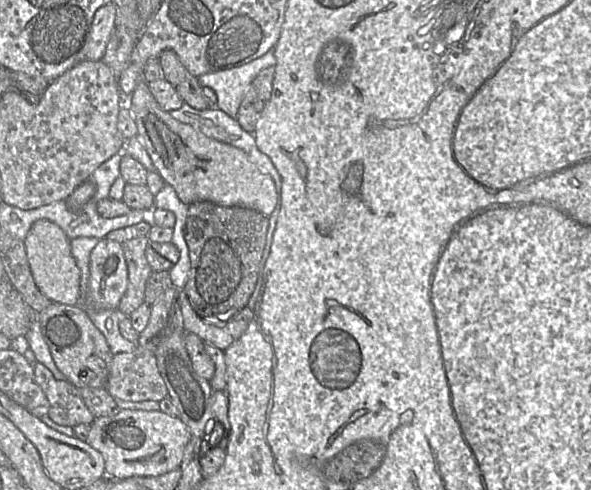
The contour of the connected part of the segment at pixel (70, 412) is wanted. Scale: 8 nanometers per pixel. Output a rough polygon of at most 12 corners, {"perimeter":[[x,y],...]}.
{"perimeter":[[42,363],[34,379],[49,402],[47,415],[55,423],[91,425],[95,417],[79,389],[56,379]]}

